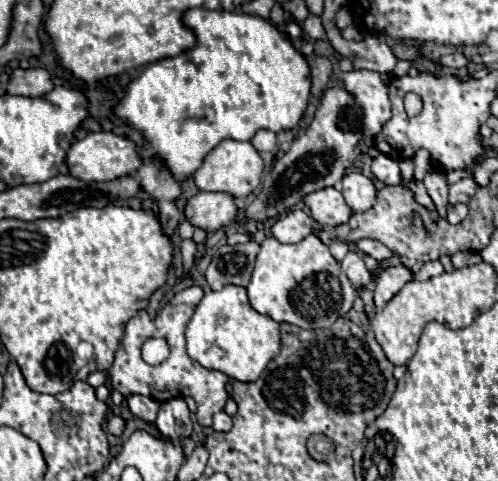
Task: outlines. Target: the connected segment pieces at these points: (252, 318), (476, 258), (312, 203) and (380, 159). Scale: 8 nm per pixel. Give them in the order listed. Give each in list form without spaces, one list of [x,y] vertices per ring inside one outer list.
[[[225,286],[223,290],[205,290],[187,324],[187,352],[193,360],[209,370],[219,370],[241,382],[255,382],[267,368],[269,360],[279,354],[279,324],[269,316],[255,312],[241,286]]]
[[[458,252],[451,257],[451,260],[455,269],[482,262],[480,254],[475,252]]]
[[[323,188],[313,194],[307,194],[303,202],[309,208],[309,214],[321,226],[337,226],[347,222],[351,216],[351,208],[345,204],[341,192],[335,188]]]
[[[379,154],[373,160],[373,164],[371,164],[371,172],[385,186],[397,186],[397,184],[387,184],[389,178],[385,178],[385,176],[399,176],[399,164],[397,164],[397,160],[393,160],[393,158],[385,156],[385,154]]]

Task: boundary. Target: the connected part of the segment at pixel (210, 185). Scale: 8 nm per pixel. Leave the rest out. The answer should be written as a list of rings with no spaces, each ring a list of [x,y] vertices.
[[[223,140],[217,148],[213,148],[201,168],[193,174],[195,186],[203,192],[227,192],[233,198],[249,196],[261,182],[263,174],[263,160],[259,152],[251,146],[251,142],[237,142],[237,140]]]

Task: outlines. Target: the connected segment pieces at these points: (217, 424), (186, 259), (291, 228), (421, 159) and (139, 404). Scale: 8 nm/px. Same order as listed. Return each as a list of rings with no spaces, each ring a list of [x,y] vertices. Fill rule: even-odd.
[[[217,412],[213,416],[213,430],[217,430],[217,432],[229,432],[231,428],[233,428],[233,422],[231,422],[231,418],[225,412]]]
[[[191,238],[181,242],[181,256],[183,256],[183,274],[189,276],[193,266],[193,256],[195,256],[195,242]]]
[[[291,210],[271,226],[271,234],[279,242],[289,244],[289,242],[303,240],[307,234],[313,232],[313,226],[315,220],[309,214],[305,214],[303,210]]]
[[[425,149],[418,150],[413,157],[414,161],[414,178],[423,181],[426,173],[429,171],[430,155]]]
[[[131,394],[127,398],[129,402],[129,410],[133,412],[133,416],[145,420],[145,422],[153,422],[157,412],[159,412],[159,402],[155,402],[149,396],[139,396],[139,394]]]

